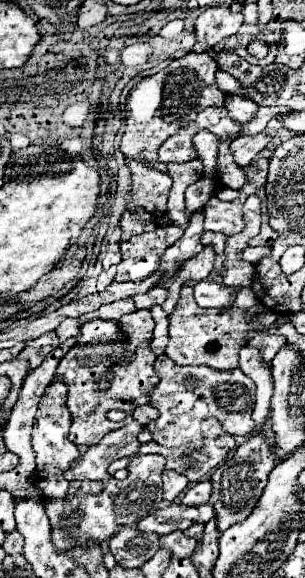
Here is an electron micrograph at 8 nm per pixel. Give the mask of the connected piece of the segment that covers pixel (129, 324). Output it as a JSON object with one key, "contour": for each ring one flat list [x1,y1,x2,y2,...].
{"contour":[[136,310,134,314,126,314,126,318,120,318,120,328,128,336,124,346,128,348,126,360,130,360,136,346,148,344,152,340,154,318,152,318,150,310]]}

